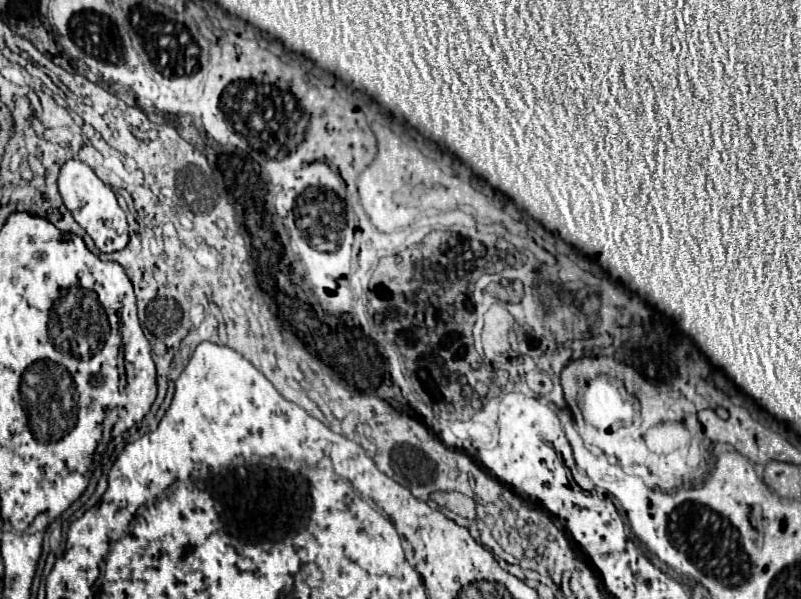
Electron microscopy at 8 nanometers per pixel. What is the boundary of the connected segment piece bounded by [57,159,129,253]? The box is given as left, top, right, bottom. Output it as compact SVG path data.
M77 159L65 161L59 171L57 185L59 185L59 193L63 197L65 207L71 211L73 219L87 231L87 235L93 239L93 243L99 251L113 253L127 245L129 235L127 235L125 211L119 207L117 197L111 191L111 187L105 185L89 165L85 165L83 161L77 161Z

